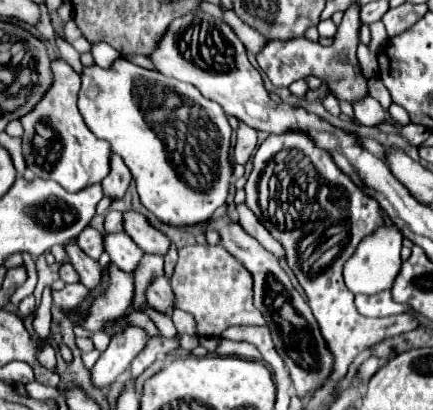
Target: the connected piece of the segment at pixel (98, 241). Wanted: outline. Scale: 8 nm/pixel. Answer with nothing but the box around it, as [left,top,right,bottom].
[77,227,103,259]

